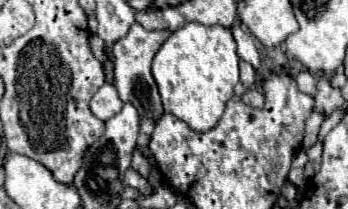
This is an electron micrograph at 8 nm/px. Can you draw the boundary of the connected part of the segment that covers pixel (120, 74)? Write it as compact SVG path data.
M135 22L129 34L117 40L111 50L115 56L115 88L119 92L119 98L123 102L133 104L139 110L141 118L151 118L155 122L163 116L163 106L161 106L157 84L151 74L151 62L155 52L161 48L161 44L167 40L169 34L171 34L169 30L145 30L141 24Z

